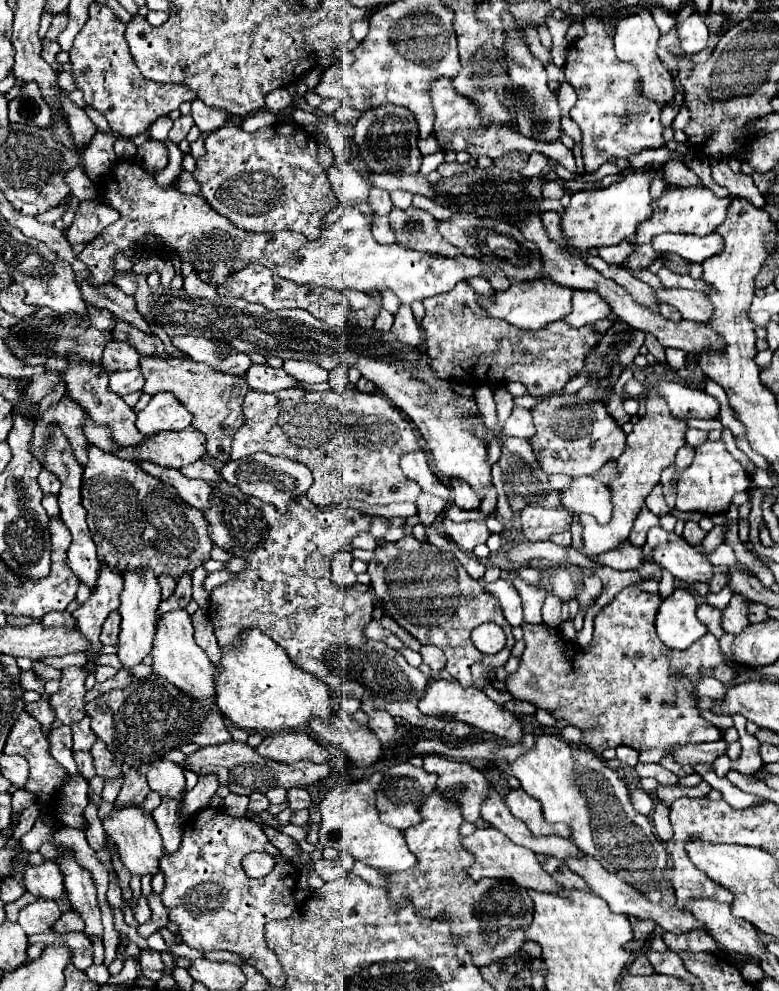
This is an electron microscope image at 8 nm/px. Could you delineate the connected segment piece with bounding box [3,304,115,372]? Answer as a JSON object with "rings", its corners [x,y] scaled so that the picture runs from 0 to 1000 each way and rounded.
{"rings":[[[113,307],[113,317],[117,324],[114,331],[99,331],[99,319],[60,319],[55,315],[42,315],[37,321],[24,323],[19,329],[14,329],[14,337],[6,343],[6,349],[24,361],[32,363],[35,359],[58,359],[60,365],[55,367],[58,373],[63,375],[78,375],[83,371],[83,355],[99,355],[99,359],[114,363],[114,365],[127,365],[130,355],[135,347],[144,344],[148,323],[139,313],[125,312]]]}

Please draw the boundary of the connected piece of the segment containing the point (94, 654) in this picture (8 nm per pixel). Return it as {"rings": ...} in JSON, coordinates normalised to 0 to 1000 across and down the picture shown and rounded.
{"rings":[[[132,571],[127,589],[117,597],[117,603],[94,618],[94,624],[99,626],[99,634],[104,636],[104,640],[117,650],[114,656],[109,658],[112,670],[107,672],[107,676],[112,676],[112,678],[119,676],[119,672],[122,672],[122,668],[127,664],[127,656],[132,652],[130,646],[127,646],[127,640],[130,640],[132,628],[140,622],[140,618],[153,614],[155,593],[158,593],[158,581],[145,577],[142,573]]]}

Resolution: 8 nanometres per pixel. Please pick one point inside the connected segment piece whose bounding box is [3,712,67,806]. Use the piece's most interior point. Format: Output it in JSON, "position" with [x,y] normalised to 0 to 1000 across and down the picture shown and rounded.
{"position":[33,745]}

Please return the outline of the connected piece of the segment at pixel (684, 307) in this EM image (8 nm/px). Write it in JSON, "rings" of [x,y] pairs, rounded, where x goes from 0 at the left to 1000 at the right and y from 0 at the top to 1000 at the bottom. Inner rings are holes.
{"rings":[[[846,291],[841,293],[841,303],[846,307],[859,307],[874,315],[879,323],[905,325],[915,317],[915,309],[900,295],[874,293],[874,291]]]}

